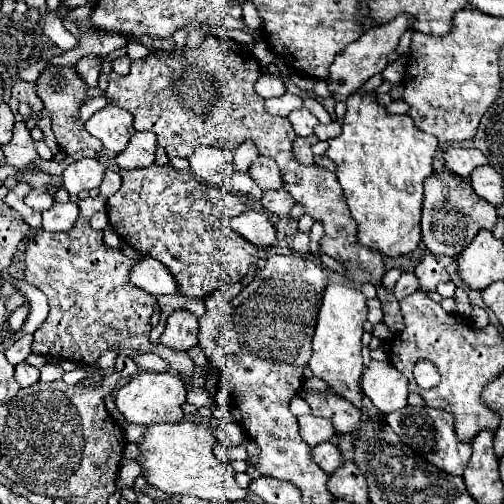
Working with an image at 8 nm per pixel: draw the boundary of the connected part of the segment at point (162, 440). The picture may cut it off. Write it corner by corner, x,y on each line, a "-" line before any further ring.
176,422
176,424
152,424
146,430
144,440
140,442
140,452
142,452
142,474
146,476
148,484
168,492
168,494
188,494
188,496
196,496
202,500
210,500
210,502
238,502
238,500
246,500
248,492
244,492
244,488
238,486
236,482
236,472
232,468
230,462
222,462
216,454
214,448
218,444
218,438
214,434
214,428
206,428
202,424
196,422

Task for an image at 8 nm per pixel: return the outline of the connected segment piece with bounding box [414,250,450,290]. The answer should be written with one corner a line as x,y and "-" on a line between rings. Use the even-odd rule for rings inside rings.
428,250
422,252
422,260
414,268
414,274
420,280
420,288
422,290
434,290
438,286
438,282
446,282
450,278
446,268

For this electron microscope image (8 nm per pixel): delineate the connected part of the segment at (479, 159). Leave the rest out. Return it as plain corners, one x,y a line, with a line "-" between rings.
450,148
444,152
446,168
462,178
470,178
472,170
476,170
482,164
488,164
488,158
476,148

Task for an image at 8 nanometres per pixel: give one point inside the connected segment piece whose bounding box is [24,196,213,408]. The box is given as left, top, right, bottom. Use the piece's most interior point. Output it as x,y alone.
93,307

